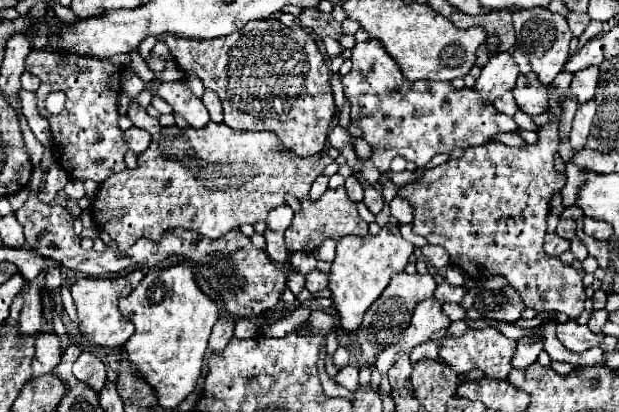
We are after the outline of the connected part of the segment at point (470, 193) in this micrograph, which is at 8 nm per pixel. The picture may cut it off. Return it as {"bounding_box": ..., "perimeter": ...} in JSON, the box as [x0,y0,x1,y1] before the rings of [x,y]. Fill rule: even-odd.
{"bounding_box":[398,93,584,319],"perimeter":[[[548,93],[550,99],[550,123],[538,129],[538,143],[526,147],[508,147],[502,143],[486,143],[484,147],[468,147],[460,159],[450,159],[430,171],[418,183],[404,185],[398,195],[408,199],[414,207],[414,233],[428,239],[428,243],[442,245],[450,253],[450,263],[460,267],[468,277],[482,279],[488,275],[502,275],[508,283],[520,293],[526,307],[542,313],[556,311],[566,313],[570,319],[576,319],[584,311],[584,285],[578,271],[570,265],[564,265],[558,257],[546,255],[542,241],[546,235],[546,217],[550,211],[552,195],[560,193],[566,185],[566,177],[556,169],[554,157],[558,153],[558,115],[560,115],[560,97],[558,93]]]}

